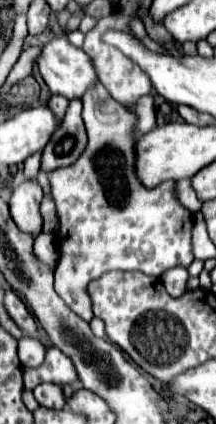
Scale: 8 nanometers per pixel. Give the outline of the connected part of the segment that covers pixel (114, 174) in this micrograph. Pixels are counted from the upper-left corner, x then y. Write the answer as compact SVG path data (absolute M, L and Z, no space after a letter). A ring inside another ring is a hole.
M96 84L92 92L82 96L84 110L82 118L88 130L88 146L84 154L66 168L52 170L48 174L52 184L52 198L56 202L60 230L58 230L58 246L60 246L60 262L56 266L56 292L64 298L64 302L86 322L94 316L92 302L88 296L88 282L100 278L108 270L138 270L146 276L160 278L166 270L182 266L188 268L194 260L192 256L192 226L190 210L186 210L174 198L174 182L164 182L156 188L144 188L136 178L136 156L134 156L134 124L136 116L118 104L102 84Z

